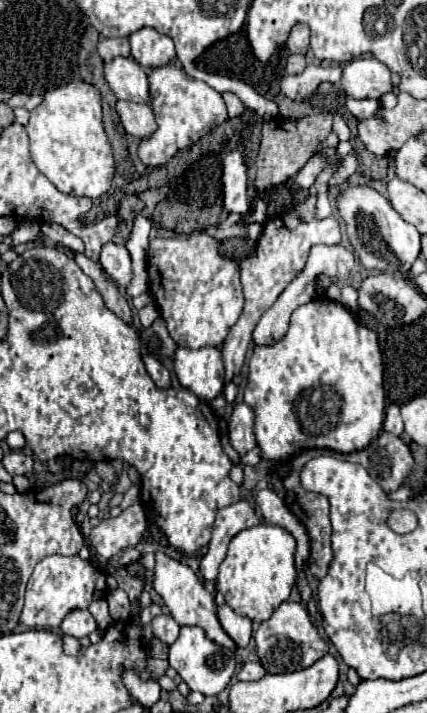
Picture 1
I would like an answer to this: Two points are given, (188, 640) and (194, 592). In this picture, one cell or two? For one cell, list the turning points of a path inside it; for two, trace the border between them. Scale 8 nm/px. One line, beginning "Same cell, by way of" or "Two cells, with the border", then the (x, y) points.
Two cells, with the border (181, 627), (201, 626), (206, 631), (208, 638), (211, 638), (214, 642), (220, 643), (220, 646), (235, 649)

